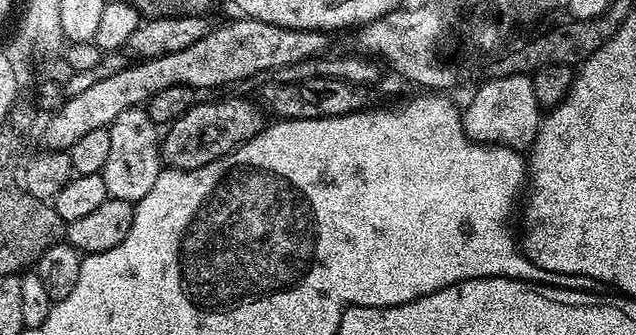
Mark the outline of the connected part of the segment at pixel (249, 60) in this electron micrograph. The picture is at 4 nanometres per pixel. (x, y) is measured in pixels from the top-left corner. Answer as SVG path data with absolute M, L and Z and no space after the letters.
M238 16L235 22L227 26L218 26L207 29L196 44L188 44L188 48L180 48L180 52L168 52L164 56L156 56L145 60L135 61L135 66L123 65L112 76L92 84L92 88L84 88L84 92L67 97L60 109L53 111L42 130L42 142L47 151L69 151L80 136L93 130L104 130L110 127L116 120L116 116L124 110L141 107L149 102L156 92L164 92L164 88L173 86L192 86L195 91L210 90L213 86L226 86L229 82L242 82L245 78L257 79L260 72L268 72L272 68L284 68L284 64L296 64L309 58L319 57L326 46L327 35L321 30L297 30L296 28L284 28L276 24L261 22L255 18Z

